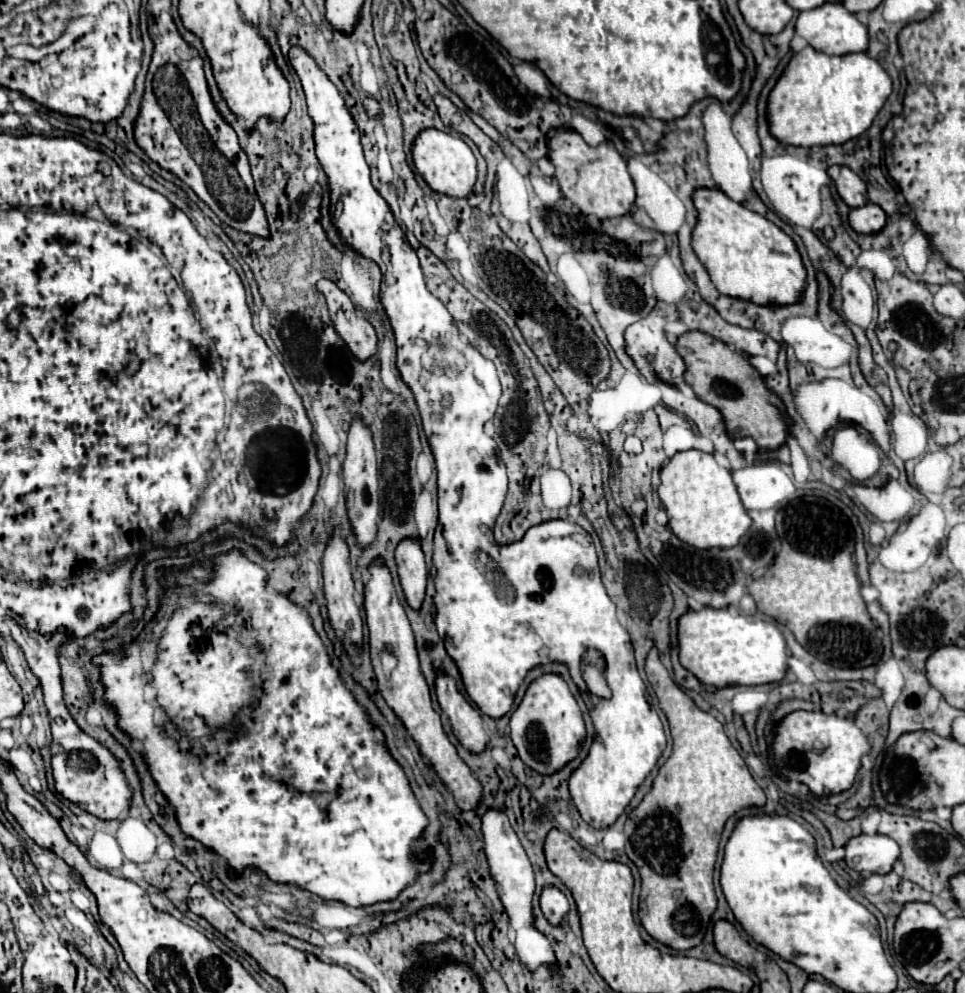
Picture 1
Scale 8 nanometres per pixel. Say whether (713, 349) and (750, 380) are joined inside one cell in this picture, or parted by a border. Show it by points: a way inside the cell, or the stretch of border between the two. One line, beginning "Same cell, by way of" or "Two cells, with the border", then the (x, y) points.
Same cell, by way of (727, 371)

